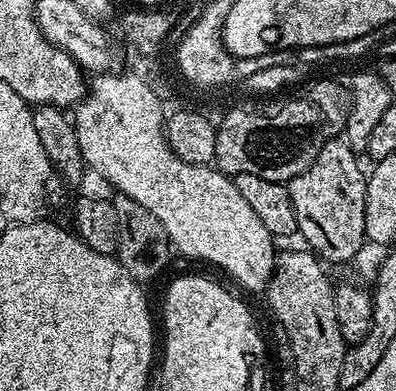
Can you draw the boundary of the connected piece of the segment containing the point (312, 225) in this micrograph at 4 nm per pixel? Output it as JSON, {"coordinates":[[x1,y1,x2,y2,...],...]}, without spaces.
{"coordinates":[[344,139,328,140,319,150,317,160,303,174,288,181,287,187,291,194,291,202,295,206,297,232,306,240,308,247,322,261,349,260,361,247,366,247,365,238,365,182,366,173,361,173,357,165,358,153,350,148]]}

